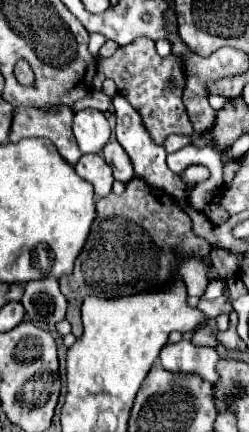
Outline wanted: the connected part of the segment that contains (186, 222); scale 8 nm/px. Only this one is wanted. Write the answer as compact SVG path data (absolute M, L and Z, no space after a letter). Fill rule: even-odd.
M134 177L122 195L110 193L96 201L96 221L92 223L88 241L84 251L76 257L74 271L68 277L60 277L60 289L68 299L66 319L72 325L72 333L76 337L82 335L80 321L80 305L86 295L96 297L120 297L146 291L164 283L174 269L178 269L178 261L172 251L182 253L198 253L208 259L210 245L202 237L192 233L192 219L184 213L174 199L146 185L142 179ZM132 221L132 223L122 223Z

